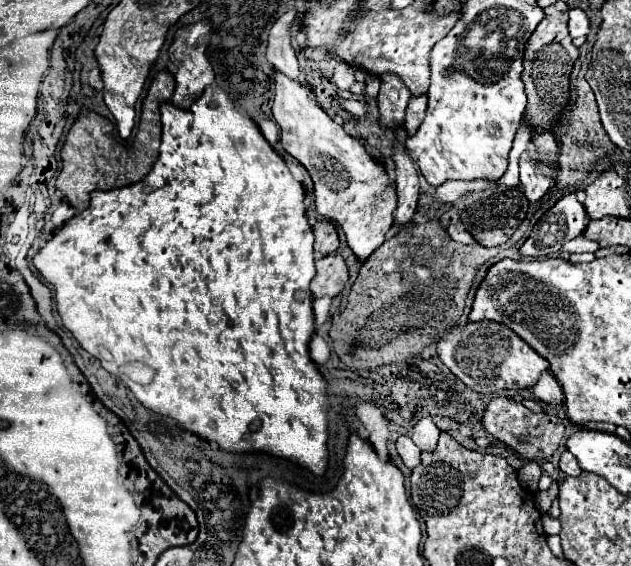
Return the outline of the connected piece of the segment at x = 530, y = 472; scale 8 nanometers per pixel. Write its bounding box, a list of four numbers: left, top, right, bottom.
[517,461,541,491]

